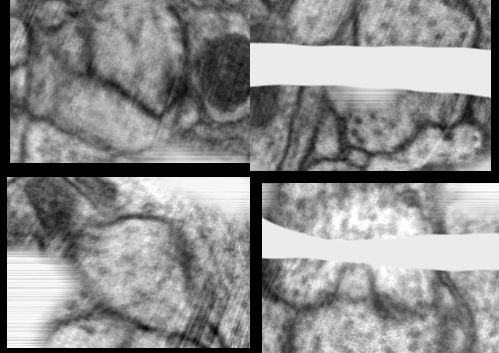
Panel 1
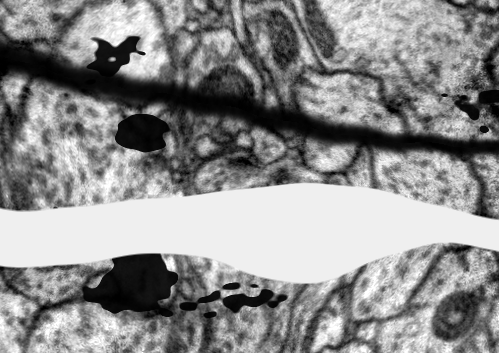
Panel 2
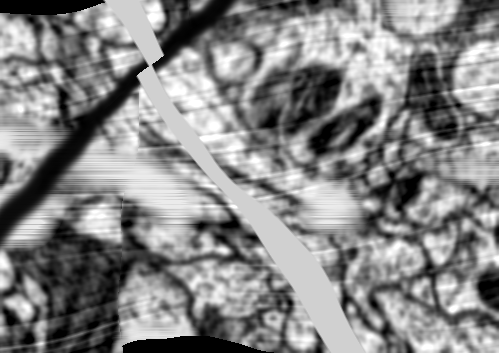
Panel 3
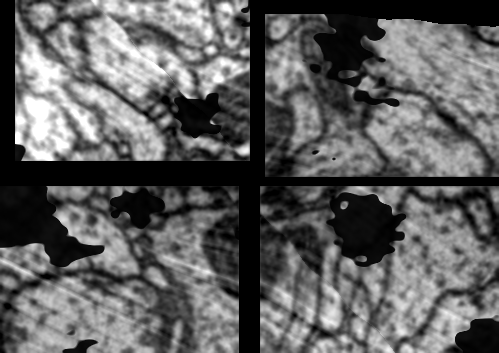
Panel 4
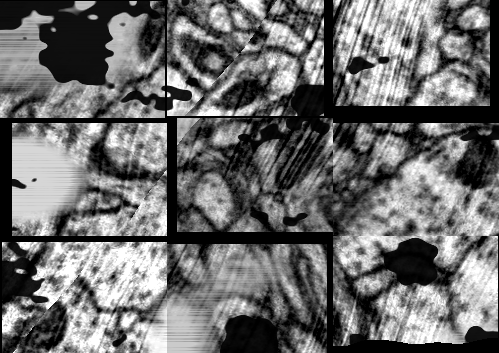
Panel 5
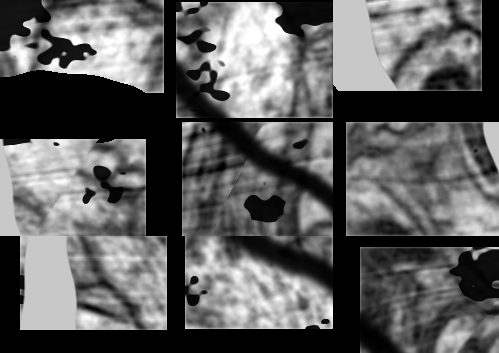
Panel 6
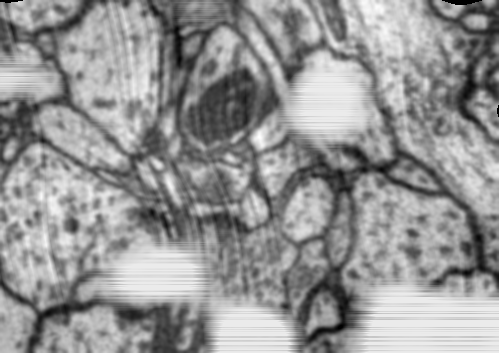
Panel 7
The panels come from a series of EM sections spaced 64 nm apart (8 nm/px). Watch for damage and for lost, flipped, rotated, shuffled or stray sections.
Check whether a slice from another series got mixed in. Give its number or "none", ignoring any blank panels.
3

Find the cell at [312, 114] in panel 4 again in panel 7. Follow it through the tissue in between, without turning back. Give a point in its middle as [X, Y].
[269, 134]

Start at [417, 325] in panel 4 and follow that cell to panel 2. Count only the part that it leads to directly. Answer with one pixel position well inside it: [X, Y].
[414, 180]

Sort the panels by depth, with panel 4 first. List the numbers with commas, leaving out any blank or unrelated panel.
4, 1, 2, 7, 6, 5

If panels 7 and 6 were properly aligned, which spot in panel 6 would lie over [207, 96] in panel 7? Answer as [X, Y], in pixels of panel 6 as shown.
[353, 222]

